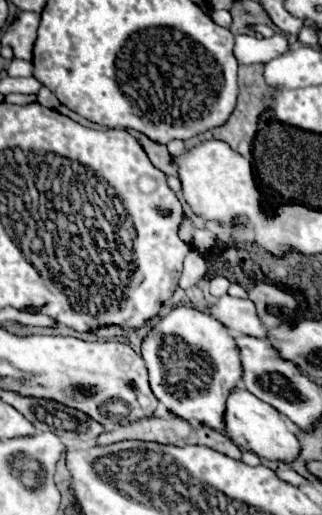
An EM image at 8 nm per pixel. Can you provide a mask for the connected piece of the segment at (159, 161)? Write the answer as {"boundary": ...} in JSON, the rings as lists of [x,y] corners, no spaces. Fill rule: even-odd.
{"boundary":[[[130,130],[130,134],[140,142],[140,146],[146,150],[150,162],[152,162],[158,170],[162,170],[164,174],[174,174],[174,176],[176,176],[176,166],[172,164],[172,156],[170,156],[170,152],[166,150],[166,146],[162,146],[162,144],[158,144],[158,142],[152,142],[152,140],[150,140],[148,136],[144,136],[142,132]]]}

